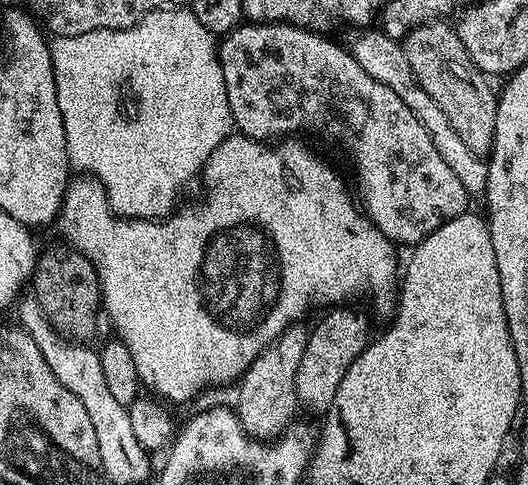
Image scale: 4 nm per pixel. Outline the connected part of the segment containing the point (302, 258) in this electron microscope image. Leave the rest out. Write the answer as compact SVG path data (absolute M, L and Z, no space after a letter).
M234 132L225 138L215 152L207 160L203 171L205 178L205 202L197 202L194 206L182 205L173 211L168 218L123 218L114 214L105 195L105 187L97 178L77 176L69 182L65 189L60 214L55 219L55 226L61 229L66 243L75 246L77 251L97 269L97 280L101 283L101 300L104 313L109 313L113 326L117 329L116 337L127 344L127 352L131 352L133 371L136 372L142 387L150 386L152 393L166 403L189 402L201 386L221 386L224 382L236 383L252 362L264 352L288 329L300 323L301 317L312 306L333 308L338 304L348 303L348 298L357 298L360 294L370 294L377 306L392 307L395 295L399 290L399 262L394 243L379 232L379 228L368 218L365 211L355 201L354 195L345 187L345 182L324 162L316 158L297 140L281 140L269 145L256 142L254 138L246 138L240 132Z

